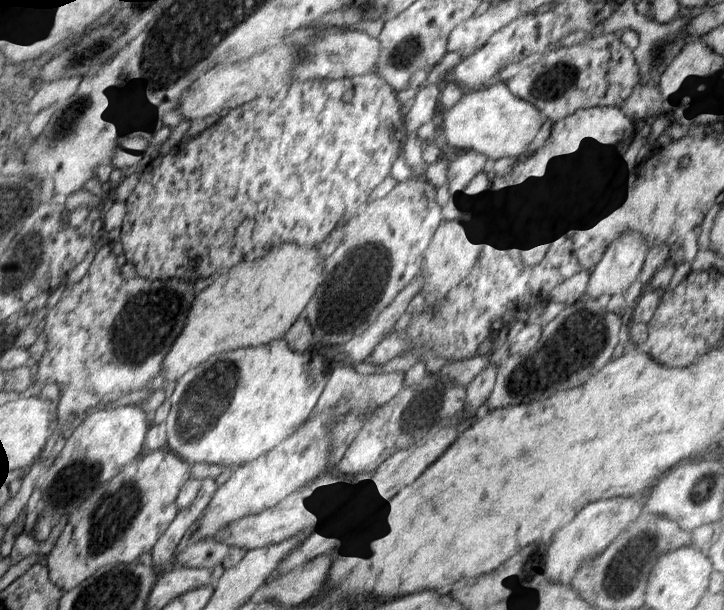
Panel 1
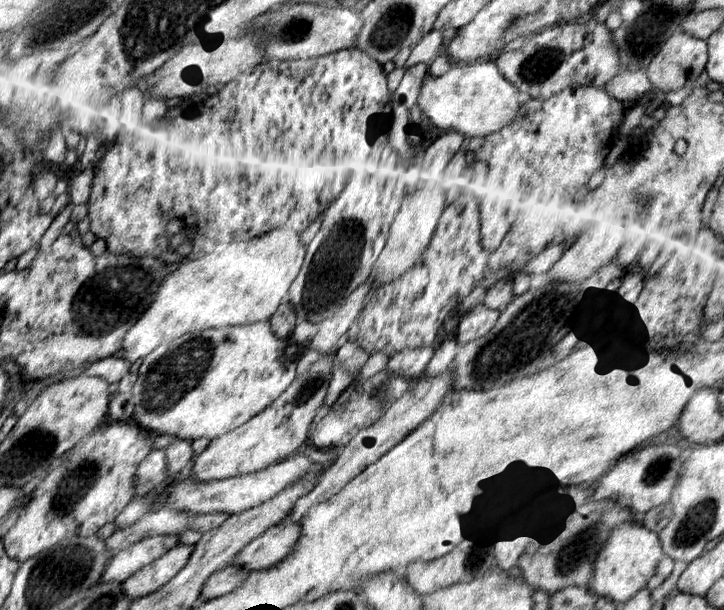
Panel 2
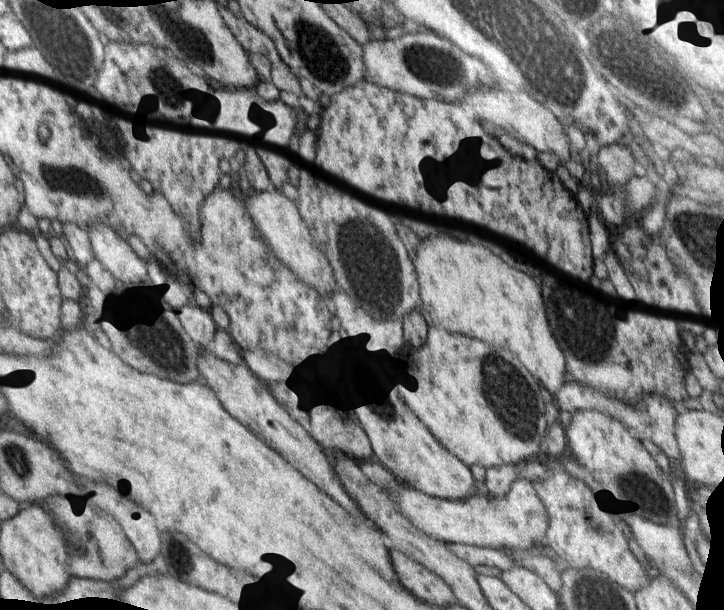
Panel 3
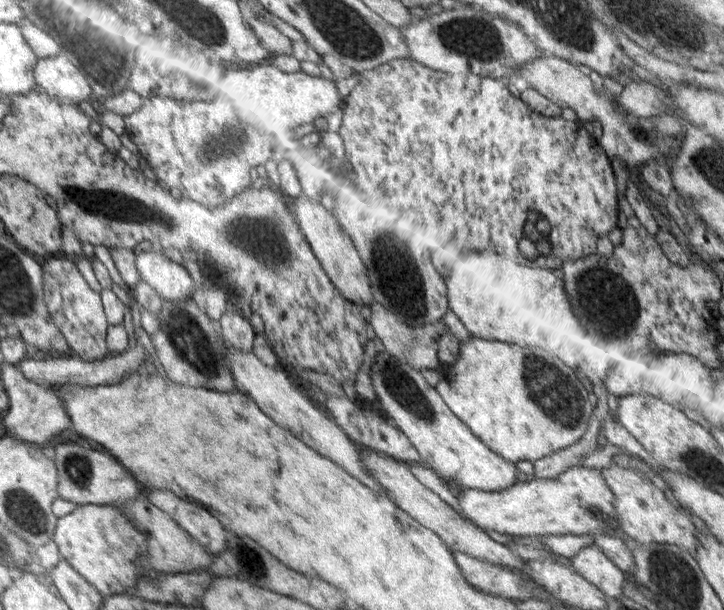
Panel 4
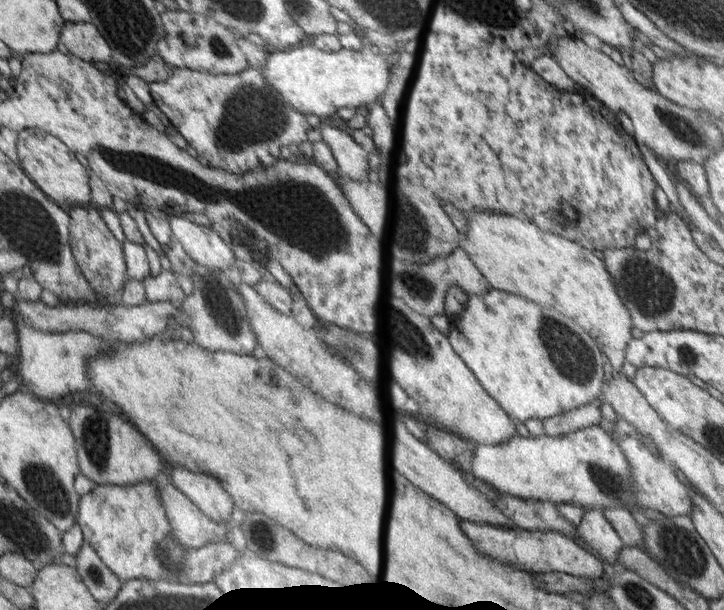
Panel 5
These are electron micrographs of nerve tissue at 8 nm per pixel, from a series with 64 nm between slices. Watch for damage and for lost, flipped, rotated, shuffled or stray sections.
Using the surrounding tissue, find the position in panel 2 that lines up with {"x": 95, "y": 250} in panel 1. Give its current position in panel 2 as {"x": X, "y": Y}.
{"x": 63, "y": 222}

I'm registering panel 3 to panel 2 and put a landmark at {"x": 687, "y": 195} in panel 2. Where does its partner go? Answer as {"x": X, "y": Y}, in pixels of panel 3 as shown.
{"x": 38, "y": 177}

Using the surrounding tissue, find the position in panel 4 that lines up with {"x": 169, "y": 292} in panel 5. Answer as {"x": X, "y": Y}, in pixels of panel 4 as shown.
{"x": 146, "y": 340}

